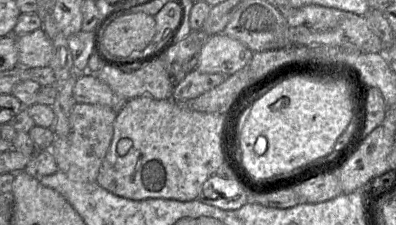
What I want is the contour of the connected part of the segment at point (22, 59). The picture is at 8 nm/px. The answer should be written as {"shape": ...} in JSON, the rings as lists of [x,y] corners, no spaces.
{"shape":[[[41,28],[17,36],[16,42],[19,66],[35,68],[49,65],[53,57],[53,44]]]}

